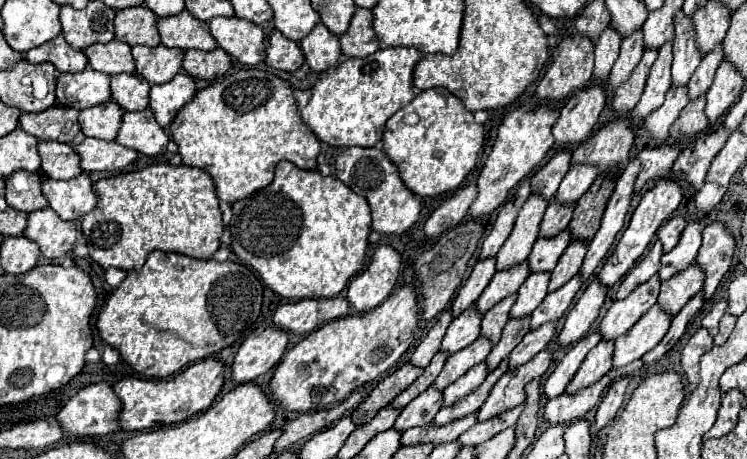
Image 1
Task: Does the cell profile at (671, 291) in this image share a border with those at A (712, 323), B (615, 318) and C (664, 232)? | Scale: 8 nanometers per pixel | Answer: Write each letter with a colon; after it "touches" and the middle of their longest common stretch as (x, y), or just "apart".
A: apart
B: touches (659, 291)
C: apart

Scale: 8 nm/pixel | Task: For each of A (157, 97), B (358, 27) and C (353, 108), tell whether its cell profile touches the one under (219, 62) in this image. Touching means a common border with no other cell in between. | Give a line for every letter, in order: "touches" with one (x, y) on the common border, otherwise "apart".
A: touches (188, 74)
B: apart
C: apart

